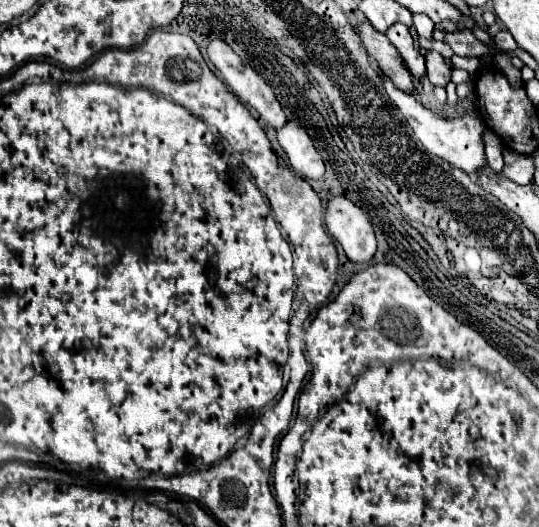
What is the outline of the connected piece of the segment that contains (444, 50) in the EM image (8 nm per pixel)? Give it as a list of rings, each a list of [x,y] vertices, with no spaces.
[[[418,38],[419,45],[427,50],[437,50],[439,54],[443,54],[445,58],[451,58],[453,56],[453,50],[451,46],[445,42],[445,40],[428,40],[426,38]]]

